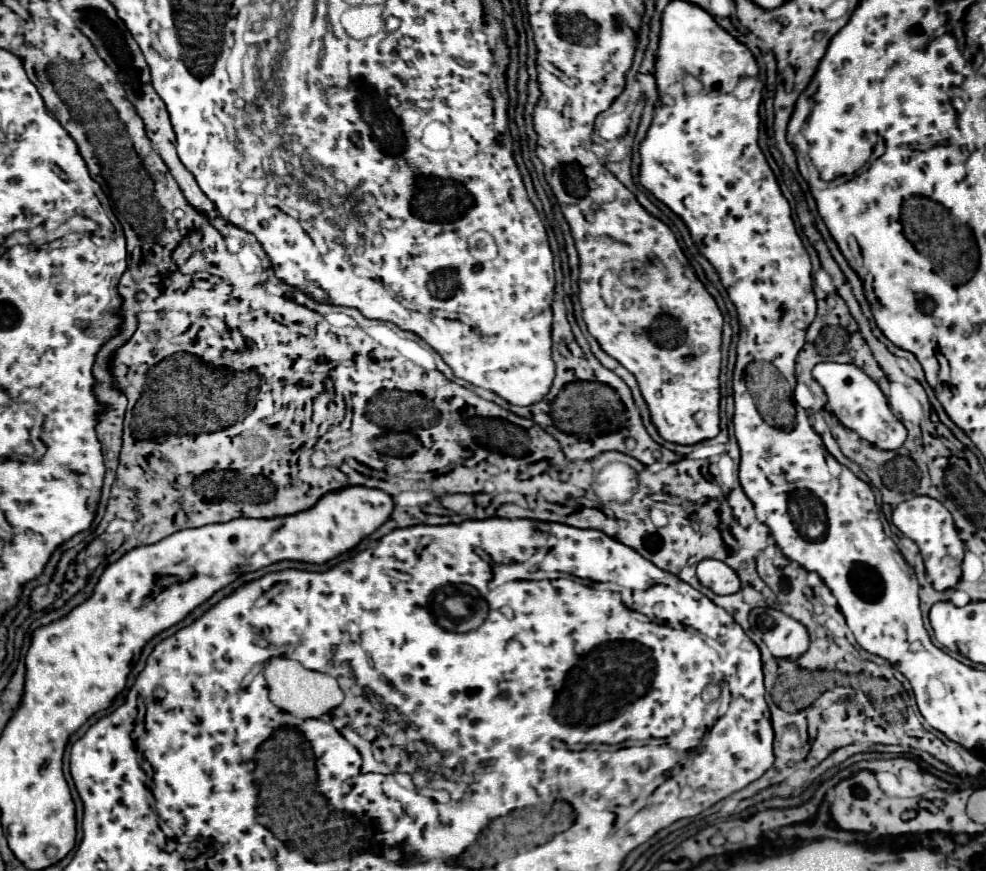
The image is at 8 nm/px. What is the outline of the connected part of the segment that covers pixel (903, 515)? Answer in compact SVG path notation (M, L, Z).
M913 497L909 501L903 501L895 509L895 520L891 522L909 539L913 539L921 551L921 557L925 561L925 569L933 581L933 587L943 591L957 585L961 579L961 563L965 555L965 543L959 539L957 529L953 525L951 513L931 497Z

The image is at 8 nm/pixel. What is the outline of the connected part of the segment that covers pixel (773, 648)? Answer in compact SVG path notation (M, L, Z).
M755 607L749 613L753 629L763 633L763 641L775 657L797 659L809 649L809 635L803 623L773 607Z

